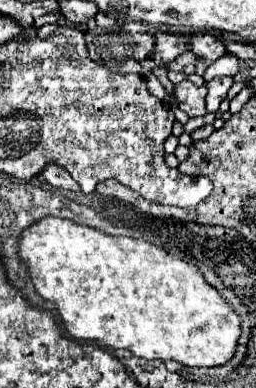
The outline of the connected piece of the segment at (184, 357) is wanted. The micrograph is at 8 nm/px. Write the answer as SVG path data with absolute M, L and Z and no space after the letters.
M46 216L46 218L34 222L32 226L28 226L20 234L20 238L18 238L18 256L20 256L22 262L26 262L36 292L44 300L52 302L58 308L58 314L62 318L62 324L64 324L66 332L72 338L76 338L76 340L96 340L96 342L100 342L104 346L110 346L114 350L126 348L134 356L142 356L142 358L148 358L148 360L152 360L152 358L176 360L176 362L186 364L186 366L220 366L220 364L228 362L230 356L236 350L236 342L238 342L238 336L240 336L240 318L232 312L232 308L204 280L202 272L198 272L196 266L192 266L192 264L188 264L188 262L184 262L180 258L172 258L162 248L158 248L158 246L154 246L154 244L150 244L146 240L136 240L136 238L126 238L126 236L110 236L110 234L104 234L104 232L100 232L96 228L76 224L72 220L62 220L62 218L56 218L56 216Z

